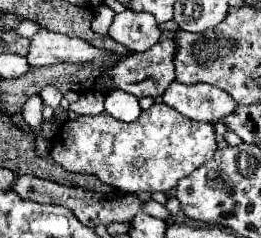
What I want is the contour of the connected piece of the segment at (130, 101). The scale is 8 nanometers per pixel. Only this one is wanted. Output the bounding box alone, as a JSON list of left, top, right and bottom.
[104,89,142,123]

